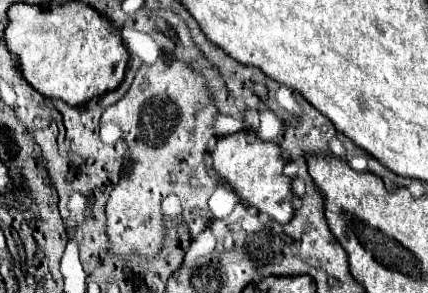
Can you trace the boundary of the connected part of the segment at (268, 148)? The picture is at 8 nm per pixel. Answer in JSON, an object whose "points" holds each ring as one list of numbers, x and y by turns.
{"points":[[238,131,216,141,216,147,210,149,212,169,224,179,232,191,240,197,246,207,254,207,258,213,268,215,278,223,288,223,292,219,292,179,282,175,284,161,280,157,280,147,272,141,260,141,252,131]]}

